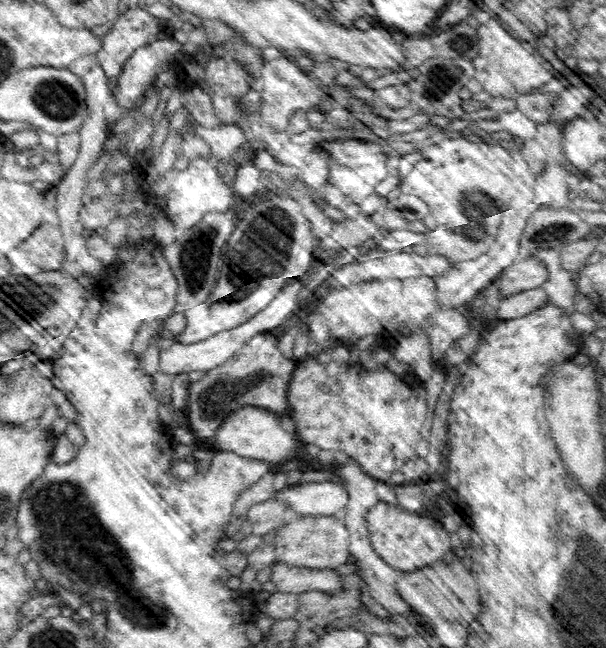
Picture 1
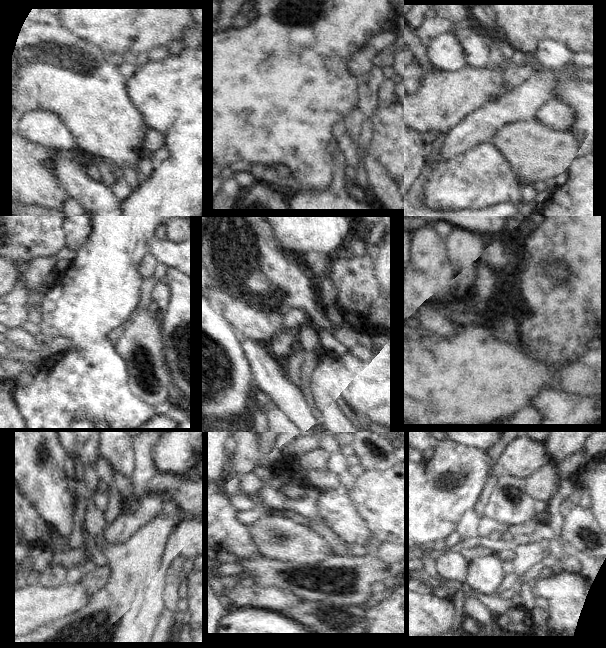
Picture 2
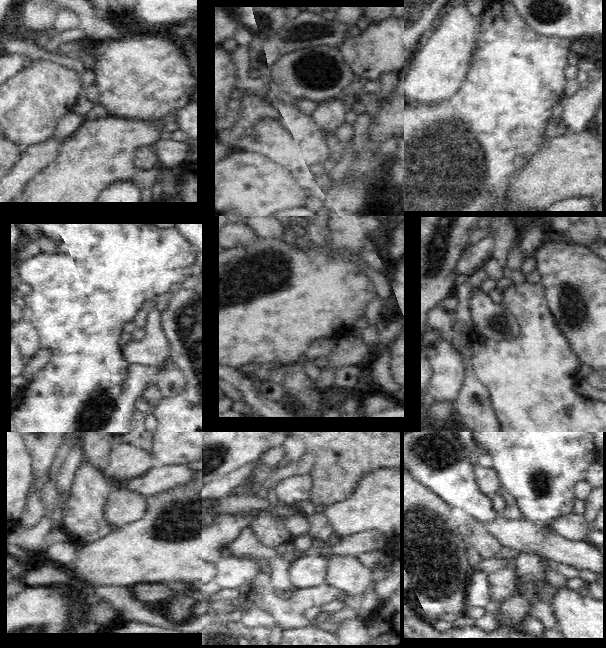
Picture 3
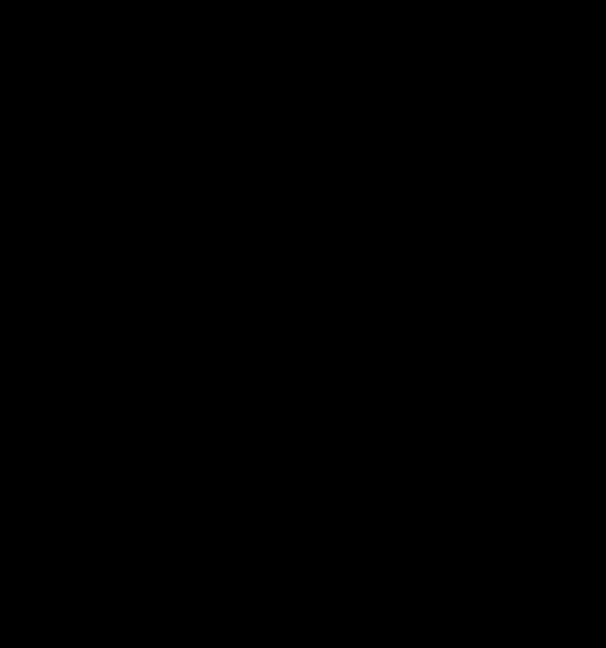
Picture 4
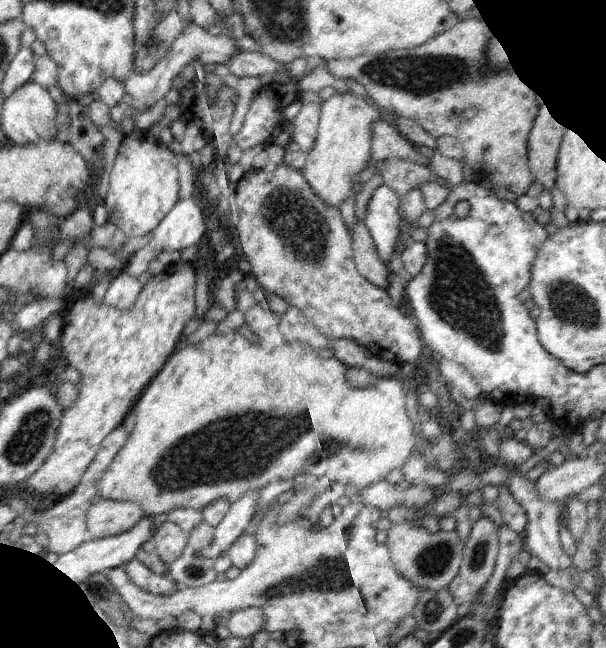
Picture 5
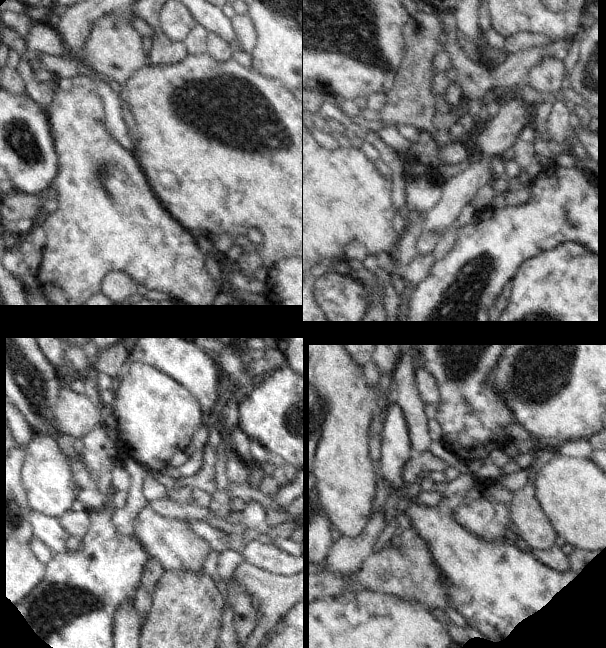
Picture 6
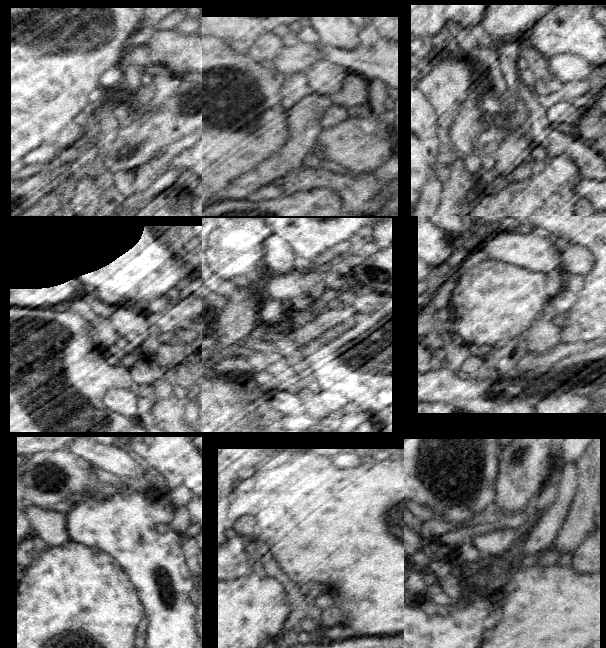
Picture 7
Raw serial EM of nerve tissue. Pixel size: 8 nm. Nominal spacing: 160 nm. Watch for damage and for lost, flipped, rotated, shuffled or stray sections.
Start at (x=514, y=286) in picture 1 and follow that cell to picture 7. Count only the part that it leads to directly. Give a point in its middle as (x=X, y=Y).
(x=323, y=78)

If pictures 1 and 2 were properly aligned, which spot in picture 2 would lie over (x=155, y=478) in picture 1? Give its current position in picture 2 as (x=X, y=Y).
(x=241, y=138)

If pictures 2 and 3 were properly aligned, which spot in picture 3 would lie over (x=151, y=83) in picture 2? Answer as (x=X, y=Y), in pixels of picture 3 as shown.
(x=192, y=269)

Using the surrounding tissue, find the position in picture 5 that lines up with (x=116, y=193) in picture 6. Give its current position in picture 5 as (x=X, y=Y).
(x=116, y=386)

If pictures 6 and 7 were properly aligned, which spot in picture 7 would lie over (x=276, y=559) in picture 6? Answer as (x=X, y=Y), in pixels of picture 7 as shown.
(x=489, y=125)

